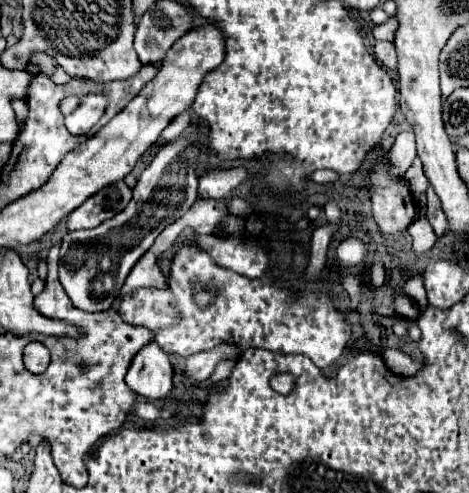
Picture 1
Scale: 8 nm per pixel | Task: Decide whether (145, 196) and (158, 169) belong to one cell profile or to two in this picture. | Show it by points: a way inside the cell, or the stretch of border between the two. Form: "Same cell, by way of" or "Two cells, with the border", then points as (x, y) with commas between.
Same cell, by way of (151, 183)

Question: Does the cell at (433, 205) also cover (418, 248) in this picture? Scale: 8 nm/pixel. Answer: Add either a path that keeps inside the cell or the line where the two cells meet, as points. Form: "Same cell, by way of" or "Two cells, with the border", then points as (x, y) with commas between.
Two cells, with the border (424, 213), (427, 217), (427, 220), (429, 221), (429, 224), (431, 224), (433, 230), (435, 231), (435, 234), (438, 237)

